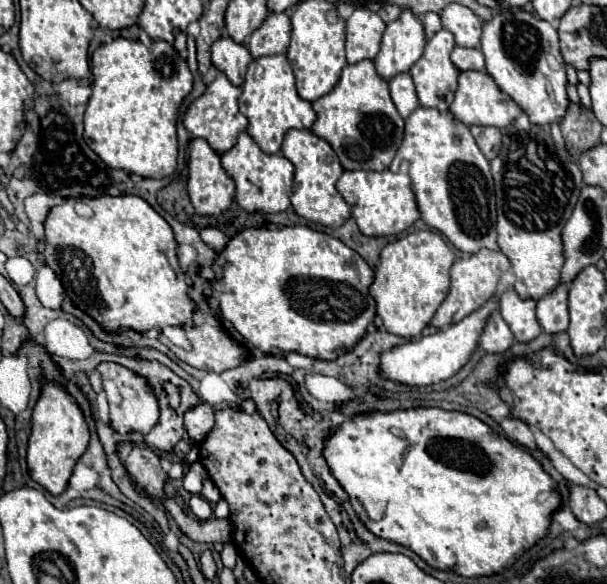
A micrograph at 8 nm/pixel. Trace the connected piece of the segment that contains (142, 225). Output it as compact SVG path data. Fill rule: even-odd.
M136 195L86 199L94 211L92 219L80 217L74 211L74 203L74 199L66 199L62 205L48 211L44 221L46 247L42 251L44 263L50 265L62 279L68 299L108 333L118 333L122 329L142 333L150 329L164 329L168 325L192 327L196 303L188 297L188 283L178 263L178 243L172 227L142 197Z

